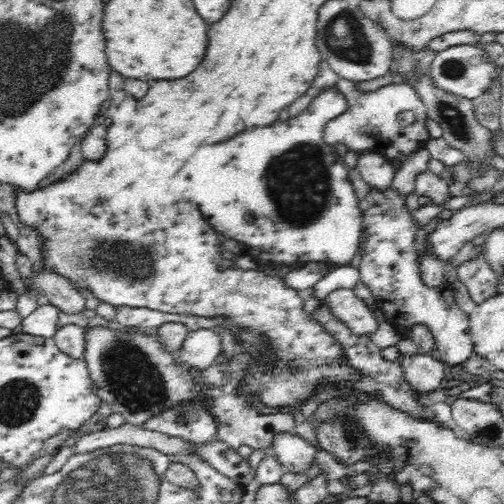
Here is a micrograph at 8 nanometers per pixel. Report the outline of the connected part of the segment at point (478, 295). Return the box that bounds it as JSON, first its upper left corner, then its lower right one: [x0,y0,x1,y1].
[458,257,496,304]

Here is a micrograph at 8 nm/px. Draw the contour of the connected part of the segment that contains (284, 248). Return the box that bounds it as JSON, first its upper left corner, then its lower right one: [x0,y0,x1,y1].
[196,90,365,272]

